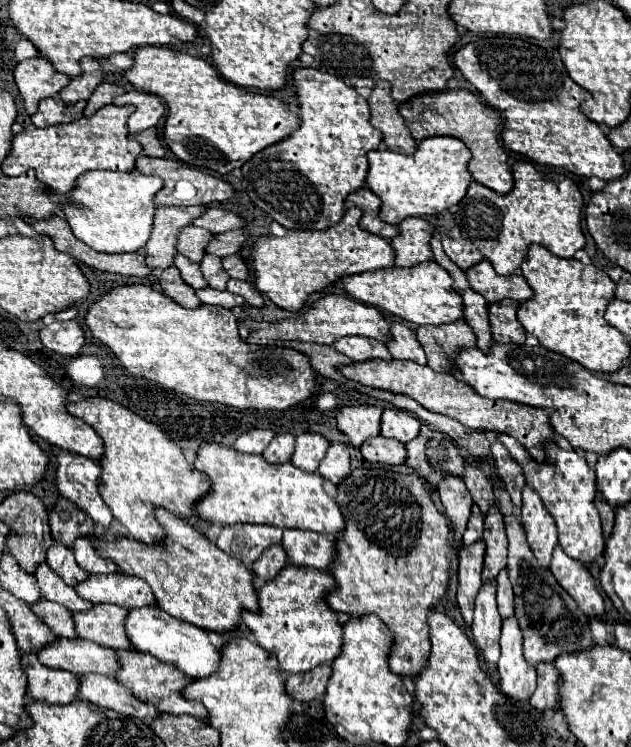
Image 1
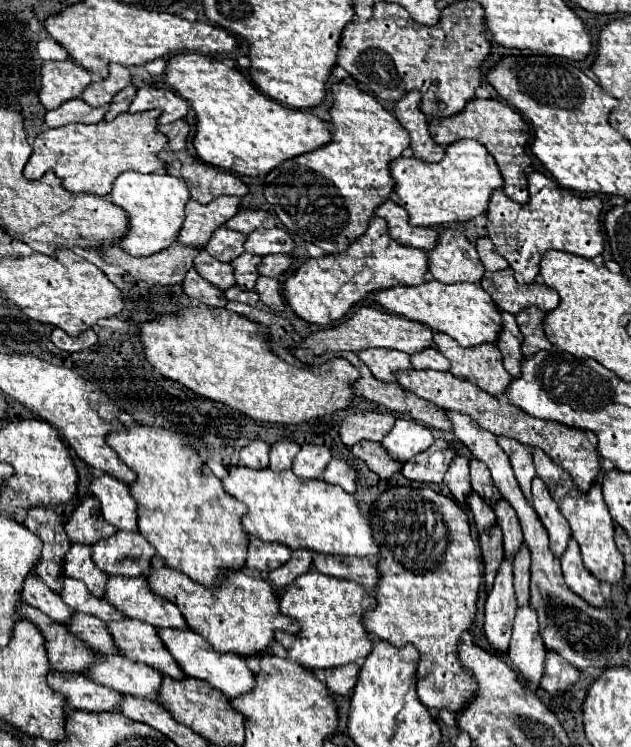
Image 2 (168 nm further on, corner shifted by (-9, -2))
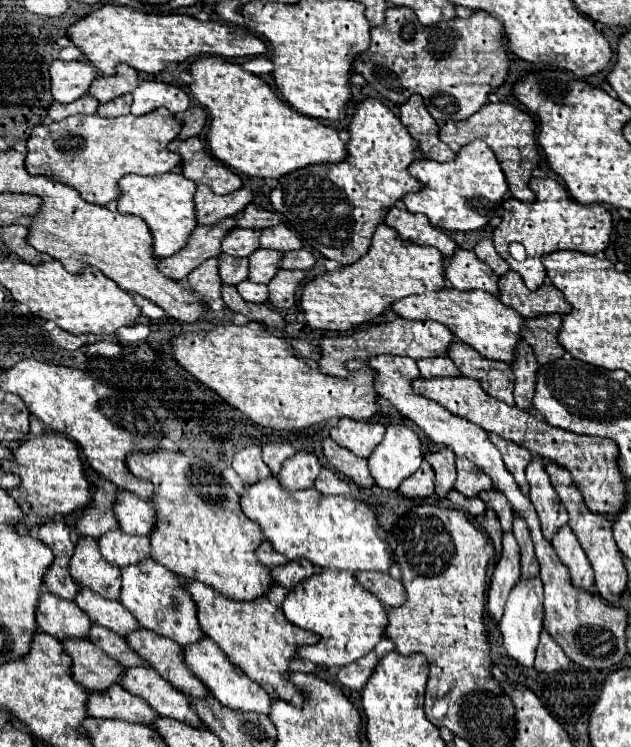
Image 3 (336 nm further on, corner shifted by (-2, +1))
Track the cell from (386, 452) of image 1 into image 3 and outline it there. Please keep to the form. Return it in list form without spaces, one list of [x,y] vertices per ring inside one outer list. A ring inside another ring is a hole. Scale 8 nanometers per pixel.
[[[329,437],[323,441],[323,453],[329,459],[331,467],[335,467],[345,477],[351,477],[359,487],[373,487],[375,479],[371,479],[367,459],[359,459],[357,455],[351,455],[351,451],[345,451]]]

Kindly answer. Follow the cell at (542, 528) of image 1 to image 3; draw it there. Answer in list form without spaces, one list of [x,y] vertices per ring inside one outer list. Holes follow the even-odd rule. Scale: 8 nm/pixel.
[[[535,457],[527,467],[527,481],[531,485],[529,499],[539,515],[543,537],[551,541],[555,533],[567,523],[567,511],[561,505],[555,489],[551,487],[549,475],[545,471],[545,461],[541,457]]]

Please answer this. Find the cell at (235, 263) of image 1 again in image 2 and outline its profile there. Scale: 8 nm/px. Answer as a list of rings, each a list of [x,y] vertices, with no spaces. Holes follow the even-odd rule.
[[[270,254],[270,256],[264,256],[264,260],[258,266],[258,272],[262,276],[276,278],[276,276],[282,276],[284,272],[288,272],[288,268],[292,264],[294,264],[294,256],[292,254]]]

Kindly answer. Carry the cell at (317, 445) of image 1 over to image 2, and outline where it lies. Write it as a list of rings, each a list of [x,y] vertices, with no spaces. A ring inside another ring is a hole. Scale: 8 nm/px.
[[[304,444],[300,448],[300,452],[294,458],[292,464],[292,472],[298,478],[320,478],[324,468],[330,462],[330,450],[326,446],[312,446],[312,444]]]

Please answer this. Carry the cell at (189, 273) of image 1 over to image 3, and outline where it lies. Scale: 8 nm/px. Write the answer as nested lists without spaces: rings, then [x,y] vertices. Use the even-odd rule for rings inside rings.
[[[225,253],[217,255],[215,259],[219,259],[219,277],[221,277],[221,283],[237,285],[237,283],[247,279],[247,259],[231,257],[231,255],[225,255]]]

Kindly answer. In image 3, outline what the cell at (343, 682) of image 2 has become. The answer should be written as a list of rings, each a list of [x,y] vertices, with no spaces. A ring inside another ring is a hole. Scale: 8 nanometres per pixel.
[[[369,653],[361,659],[357,659],[355,663],[349,663],[345,667],[341,667],[337,671],[337,681],[343,685],[343,687],[349,687],[353,691],[361,691],[365,681],[369,679],[371,671],[375,669],[377,665],[377,655],[375,653]]]

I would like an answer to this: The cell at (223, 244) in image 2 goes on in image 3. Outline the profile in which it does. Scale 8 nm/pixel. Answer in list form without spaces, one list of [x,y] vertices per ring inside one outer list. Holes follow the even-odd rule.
[[[235,227],[221,239],[221,251],[235,257],[249,257],[259,249],[259,231],[257,229],[239,229]]]

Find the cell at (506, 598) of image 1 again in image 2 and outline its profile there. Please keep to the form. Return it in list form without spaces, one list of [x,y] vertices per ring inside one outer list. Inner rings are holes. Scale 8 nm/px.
[[[526,544],[514,556],[514,588],[518,606],[530,602],[530,550],[526,548]]]

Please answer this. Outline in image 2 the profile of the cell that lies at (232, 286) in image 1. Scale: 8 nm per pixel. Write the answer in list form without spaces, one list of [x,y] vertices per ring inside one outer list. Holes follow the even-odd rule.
[[[260,276],[260,278],[258,278],[258,284],[256,284],[256,292],[260,294],[260,300],[262,300],[270,310],[274,310],[274,312],[284,312],[286,300],[284,300],[284,296],[282,296],[280,280]]]

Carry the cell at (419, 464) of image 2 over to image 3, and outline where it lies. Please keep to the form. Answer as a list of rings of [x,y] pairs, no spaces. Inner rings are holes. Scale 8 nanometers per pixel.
[[[423,461],[421,467],[399,485],[399,493],[405,497],[411,497],[411,499],[429,497],[429,495],[433,495],[433,481],[435,481],[433,467],[427,461]]]

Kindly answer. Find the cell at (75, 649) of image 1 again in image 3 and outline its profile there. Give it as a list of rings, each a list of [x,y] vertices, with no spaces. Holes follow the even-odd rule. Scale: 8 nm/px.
[[[129,667],[129,677],[119,683],[123,689],[139,695],[159,711],[159,715],[187,721],[195,727],[201,727],[197,713],[189,707],[185,695],[177,691],[169,681],[165,681],[155,669],[151,667]]]

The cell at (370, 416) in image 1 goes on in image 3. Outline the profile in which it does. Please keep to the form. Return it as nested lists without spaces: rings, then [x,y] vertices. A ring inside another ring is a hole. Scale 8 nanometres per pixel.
[[[339,419],[331,427],[331,439],[359,457],[369,457],[371,451],[381,443],[383,435],[385,435],[385,425],[373,421]]]

